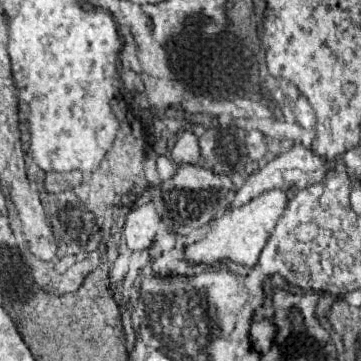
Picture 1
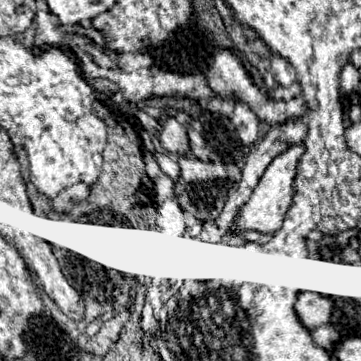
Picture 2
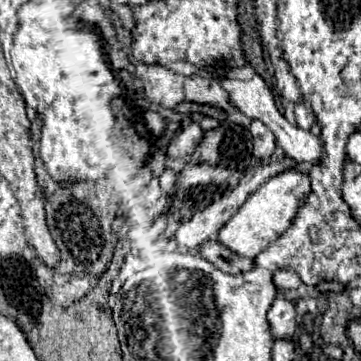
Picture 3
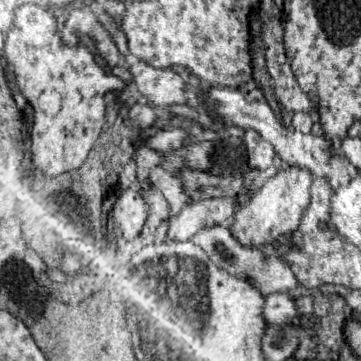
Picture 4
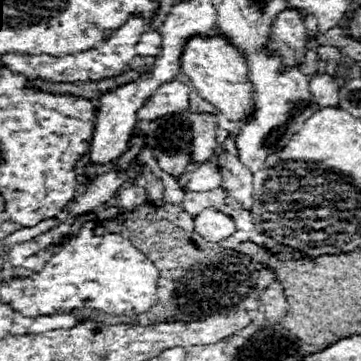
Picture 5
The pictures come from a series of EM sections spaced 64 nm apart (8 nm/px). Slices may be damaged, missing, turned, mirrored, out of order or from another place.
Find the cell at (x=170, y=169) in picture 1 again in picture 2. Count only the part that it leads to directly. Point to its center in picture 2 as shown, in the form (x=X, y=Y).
(x=170, y=167)

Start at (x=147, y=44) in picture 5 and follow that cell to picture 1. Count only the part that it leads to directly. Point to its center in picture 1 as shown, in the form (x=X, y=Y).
(x=306, y=117)

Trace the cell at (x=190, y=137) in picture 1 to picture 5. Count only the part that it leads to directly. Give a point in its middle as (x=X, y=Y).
(x=155, y=190)

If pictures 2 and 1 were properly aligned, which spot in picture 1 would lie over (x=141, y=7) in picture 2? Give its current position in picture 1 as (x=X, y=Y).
(x=184, y=15)

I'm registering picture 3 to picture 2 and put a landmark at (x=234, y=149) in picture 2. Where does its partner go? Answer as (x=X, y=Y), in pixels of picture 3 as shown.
(x=244, y=152)

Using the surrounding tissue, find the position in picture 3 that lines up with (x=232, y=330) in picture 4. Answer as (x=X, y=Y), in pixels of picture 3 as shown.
(x=244, y=333)

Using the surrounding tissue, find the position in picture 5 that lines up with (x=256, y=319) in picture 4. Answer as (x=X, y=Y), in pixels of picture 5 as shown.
(x=335, y=117)

